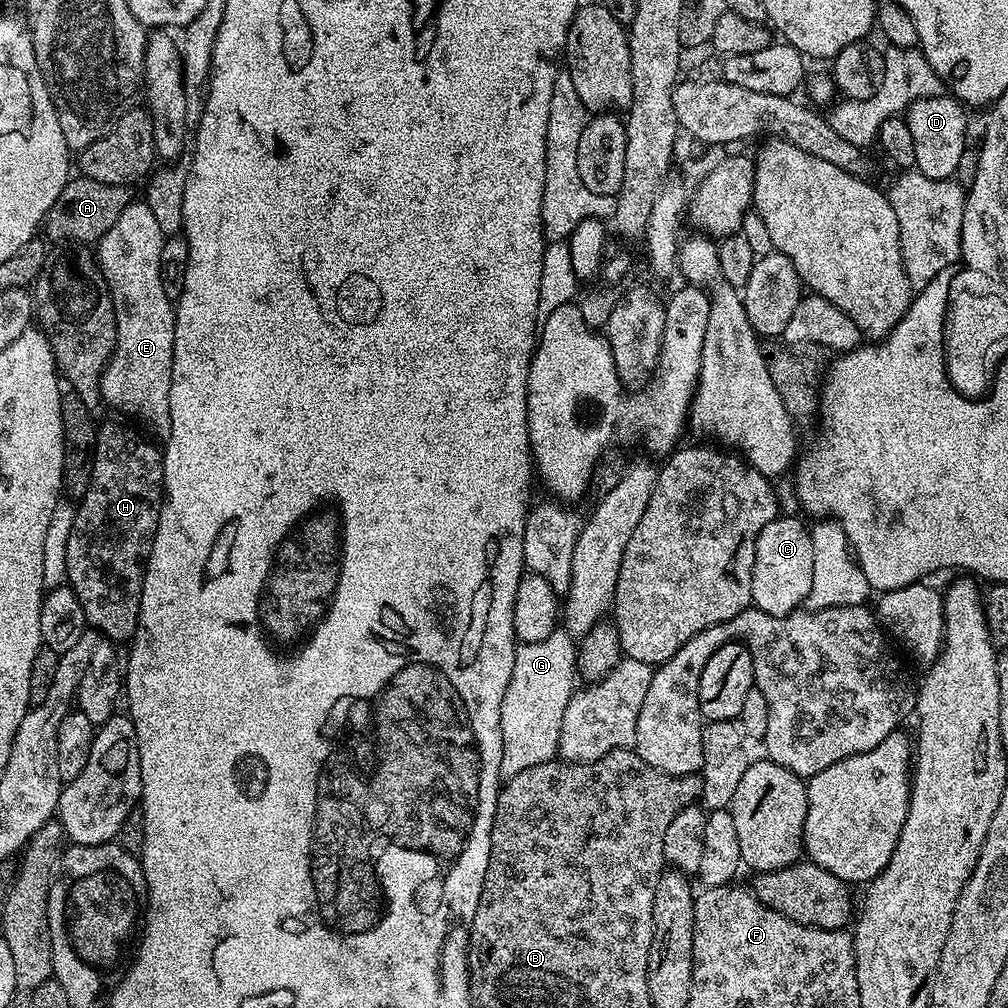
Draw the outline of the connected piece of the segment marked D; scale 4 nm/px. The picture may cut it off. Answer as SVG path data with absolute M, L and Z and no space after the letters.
M948 94L920 99L908 107L906 119L914 137L917 171L931 180L951 179L955 175L960 157L968 148L965 112L965 107Z

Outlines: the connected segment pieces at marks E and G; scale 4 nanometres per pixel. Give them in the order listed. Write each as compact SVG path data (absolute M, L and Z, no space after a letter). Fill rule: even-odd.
M140 200L128 204L110 230L97 241L96 257L100 272L111 291L115 310L116 342L100 380L101 399L112 407L138 418L157 441L166 442L170 434L170 382L173 376L175 307L162 286L161 252L166 235L160 230L149 206Z
M555 630L540 642L517 643L514 674L502 698L500 729L502 730L501 777L522 774L530 766L553 759L559 753L558 734L562 734L562 714L570 702L578 676L576 671L577 641L566 630Z

